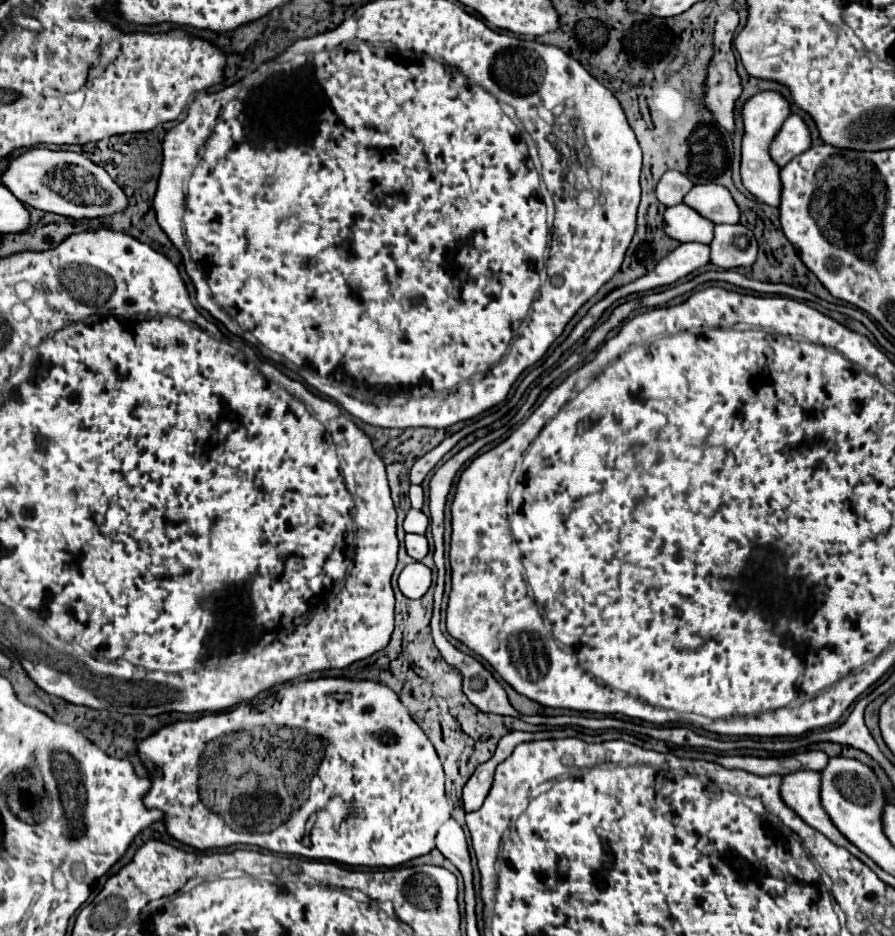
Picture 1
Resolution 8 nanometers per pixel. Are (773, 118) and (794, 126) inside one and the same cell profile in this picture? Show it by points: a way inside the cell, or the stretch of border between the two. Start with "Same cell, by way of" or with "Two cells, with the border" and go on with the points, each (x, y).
Two cells, with the border (781, 168), (773, 161), (771, 153), (769, 153), (770, 146), (777, 133), (781, 131), (783, 123), (792, 114)

